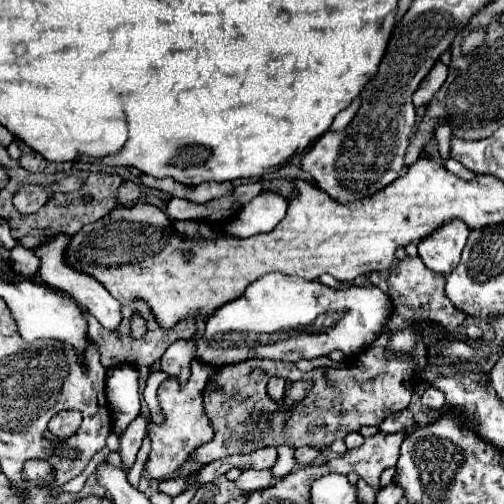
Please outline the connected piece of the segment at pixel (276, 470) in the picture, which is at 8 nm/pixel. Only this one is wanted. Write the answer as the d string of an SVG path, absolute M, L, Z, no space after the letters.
M279 446L279 462L273 466L273 478L283 478L293 470L293 466L295 466L293 452L295 452L295 448L291 448L291 446Z

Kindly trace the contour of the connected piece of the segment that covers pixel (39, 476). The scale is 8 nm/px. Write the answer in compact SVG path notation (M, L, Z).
M29 460L23 466L23 480L33 486L49 486L55 478L55 470L45 460Z

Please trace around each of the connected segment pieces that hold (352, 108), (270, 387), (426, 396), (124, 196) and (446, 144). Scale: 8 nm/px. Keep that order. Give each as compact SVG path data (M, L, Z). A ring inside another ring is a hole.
M355 98L345 110L341 110L339 112L339 116L335 118L335 122L331 124L331 130L343 130L349 122L351 122L351 118L355 116L355 112L359 110L359 106L361 106L361 98Z
M271 378L269 384L267 384L267 394L275 400L281 400L283 398L283 392L285 392L285 380L281 378Z
M427 388L421 396L421 402L425 408L441 408L445 406L445 396L437 388Z
M123 182L121 184L121 194L117 194L117 206L129 206L135 198L139 198L141 188L135 182Z
M439 124L435 130L435 138L438 142L438 151L441 159L446 161L450 158L451 127L449 124Z

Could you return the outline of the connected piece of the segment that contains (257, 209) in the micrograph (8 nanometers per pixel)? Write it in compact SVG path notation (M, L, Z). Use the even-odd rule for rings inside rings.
M261 192L249 204L245 204L235 220L227 224L227 232L239 238L273 230L287 212L287 198L275 192Z

